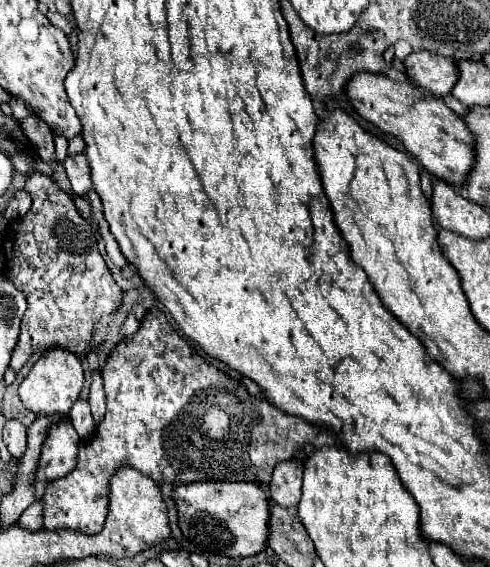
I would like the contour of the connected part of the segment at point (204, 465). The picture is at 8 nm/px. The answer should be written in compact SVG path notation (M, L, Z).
M154 307L146 313L146 319L142 321L138 333L130 339L124 339L120 341L112 353L108 355L108 361L106 365L102 367L102 379L104 379L104 393L106 393L106 417L104 421L96 427L94 431L94 437L92 441L86 445L82 443L80 445L80 453L78 453L78 465L76 469L62 477L62 479L56 479L48 485L44 497L42 497L42 503L44 503L44 529L72 529L72 531L80 531L80 533L86 533L86 535L94 535L94 533L100 533L102 531L102 525L104 525L104 519L108 515L108 483L110 483L110 477L114 475L114 471L120 467L120 465L132 465L134 469L138 469L140 473L152 477L156 483L160 481L168 481L170 485L180 485L180 483L188 483L188 481L252 481L252 483L264 483L268 485L270 483L270 477L272 477L272 471L276 467L276 463L280 461L286 461L286 459L292 459L296 449L302 445L302 443L336 443L336 435L330 433L330 429L326 427L318 427L314 429L312 423L304 421L302 417L292 417L280 409L276 409L272 403L268 403L266 399L258 399L258 397L252 397L246 387L238 381L238 379L232 379L228 373L216 369L214 365L206 363L174 329L172 325L168 323L166 315Z

